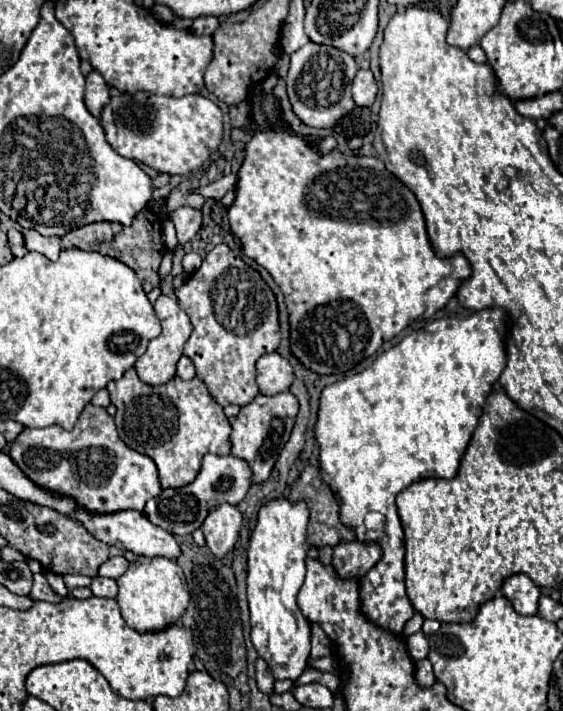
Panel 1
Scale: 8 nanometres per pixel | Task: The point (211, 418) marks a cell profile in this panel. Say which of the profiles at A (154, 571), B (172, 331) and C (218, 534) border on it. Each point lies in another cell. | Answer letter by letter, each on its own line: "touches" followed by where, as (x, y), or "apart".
A: apart
B: touches (150, 384)
C: apart

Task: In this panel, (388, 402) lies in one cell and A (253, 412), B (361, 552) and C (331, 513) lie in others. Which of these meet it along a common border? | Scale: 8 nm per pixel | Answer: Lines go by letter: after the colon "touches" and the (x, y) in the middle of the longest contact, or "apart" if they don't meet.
A: apart
B: touches (378, 560)
C: touches (338, 503)

